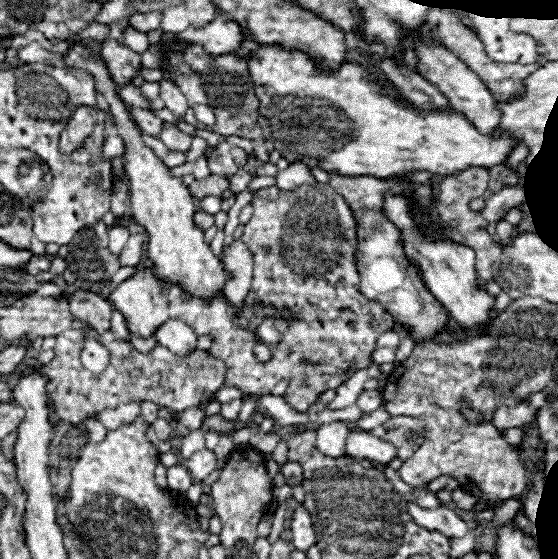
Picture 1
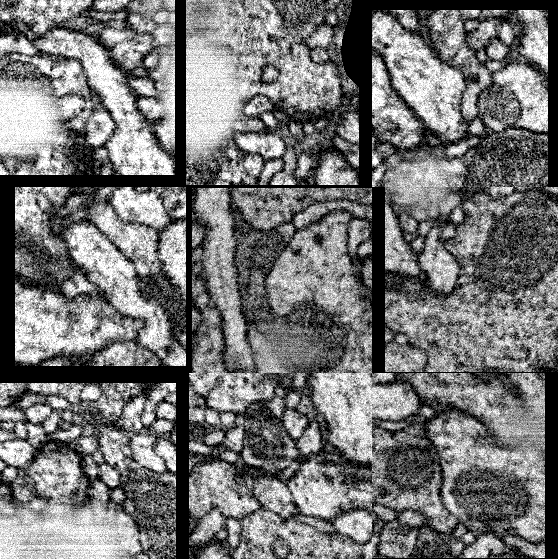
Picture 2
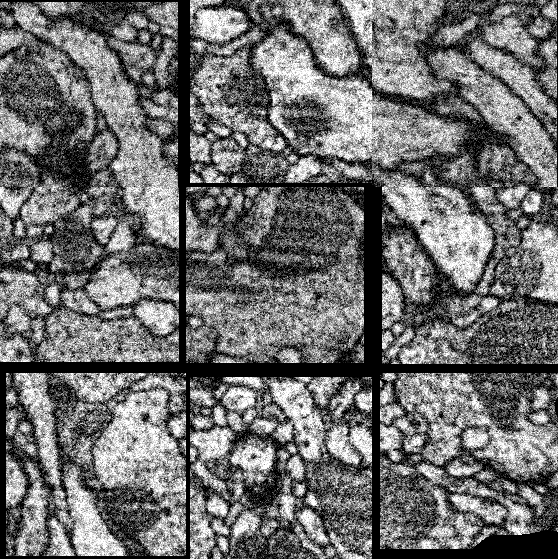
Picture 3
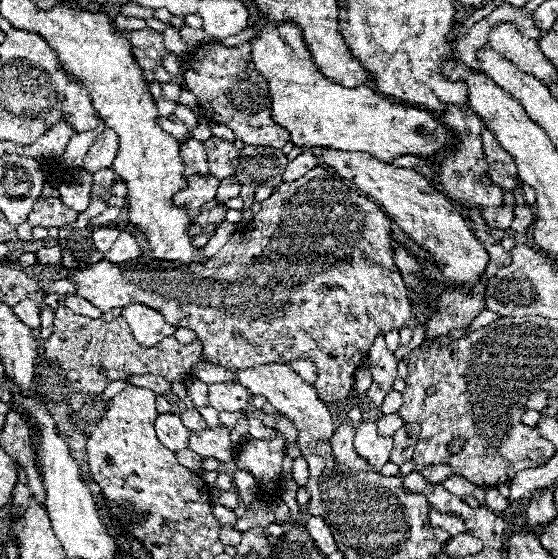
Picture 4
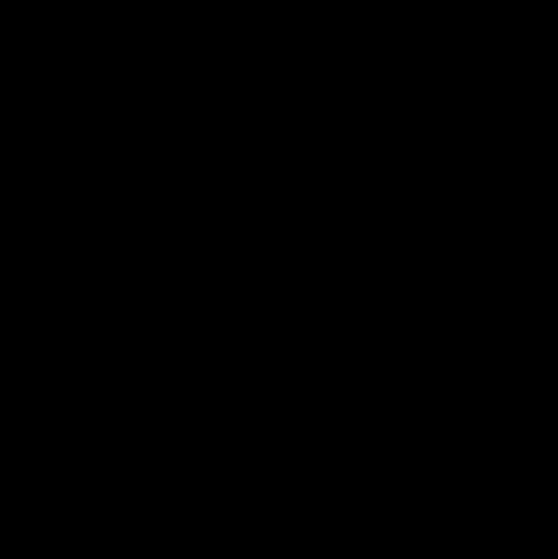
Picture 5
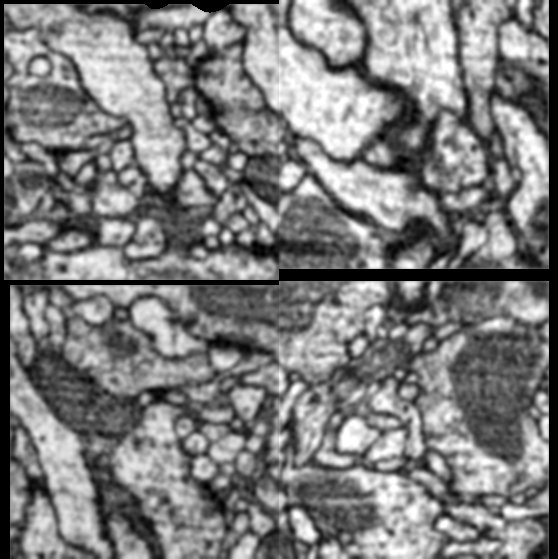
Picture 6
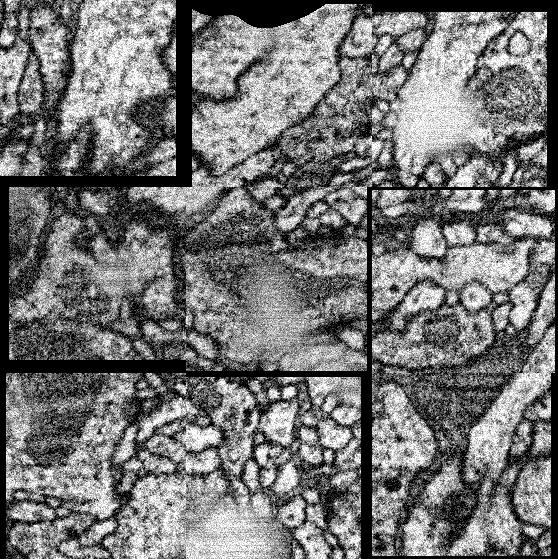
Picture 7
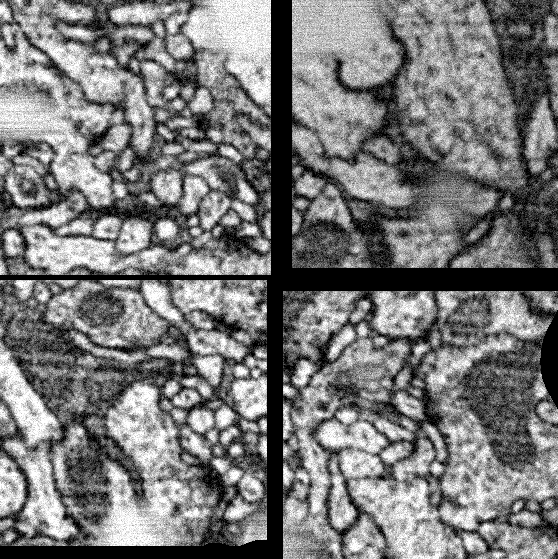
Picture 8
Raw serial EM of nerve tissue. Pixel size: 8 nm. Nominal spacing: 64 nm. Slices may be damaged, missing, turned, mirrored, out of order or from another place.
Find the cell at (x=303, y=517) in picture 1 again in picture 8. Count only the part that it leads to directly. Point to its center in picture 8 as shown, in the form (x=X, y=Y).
(x=342, y=512)

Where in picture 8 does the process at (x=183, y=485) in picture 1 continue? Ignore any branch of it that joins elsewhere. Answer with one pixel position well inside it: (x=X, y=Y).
(x=197, y=445)

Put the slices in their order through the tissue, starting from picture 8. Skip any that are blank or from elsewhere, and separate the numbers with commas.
8, 7, 6, 4, 3, 2, 1

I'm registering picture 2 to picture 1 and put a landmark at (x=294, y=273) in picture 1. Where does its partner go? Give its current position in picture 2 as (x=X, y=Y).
(x=498, y=281)

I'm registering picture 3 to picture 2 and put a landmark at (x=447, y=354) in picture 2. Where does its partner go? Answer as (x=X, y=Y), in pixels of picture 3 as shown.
(x=244, y=336)

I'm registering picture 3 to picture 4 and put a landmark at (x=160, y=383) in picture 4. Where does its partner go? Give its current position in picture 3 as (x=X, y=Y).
(x=179, y=380)

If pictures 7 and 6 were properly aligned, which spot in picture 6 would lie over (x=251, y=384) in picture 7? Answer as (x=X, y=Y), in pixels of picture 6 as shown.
(x=300, y=382)

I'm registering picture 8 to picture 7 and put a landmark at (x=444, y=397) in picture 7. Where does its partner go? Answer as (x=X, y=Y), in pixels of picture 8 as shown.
(x=82, y=383)

